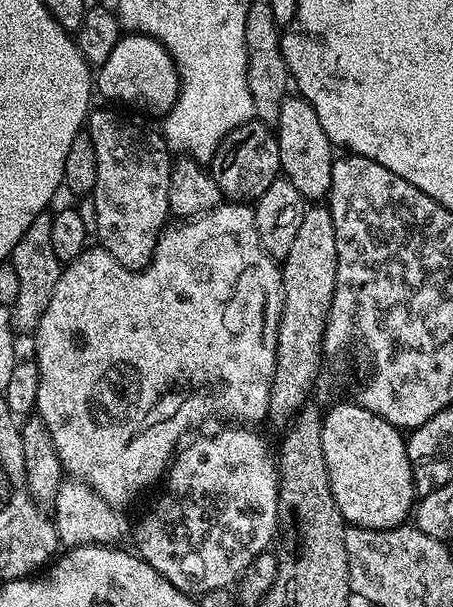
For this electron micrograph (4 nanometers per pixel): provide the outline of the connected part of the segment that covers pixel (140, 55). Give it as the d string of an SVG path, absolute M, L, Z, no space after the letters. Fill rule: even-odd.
M127 33L117 45L113 45L113 53L109 53L105 65L97 68L97 91L107 99L116 99L119 103L139 109L143 115L165 115L179 97L179 71L175 68L171 54L156 39L150 39L148 35Z

